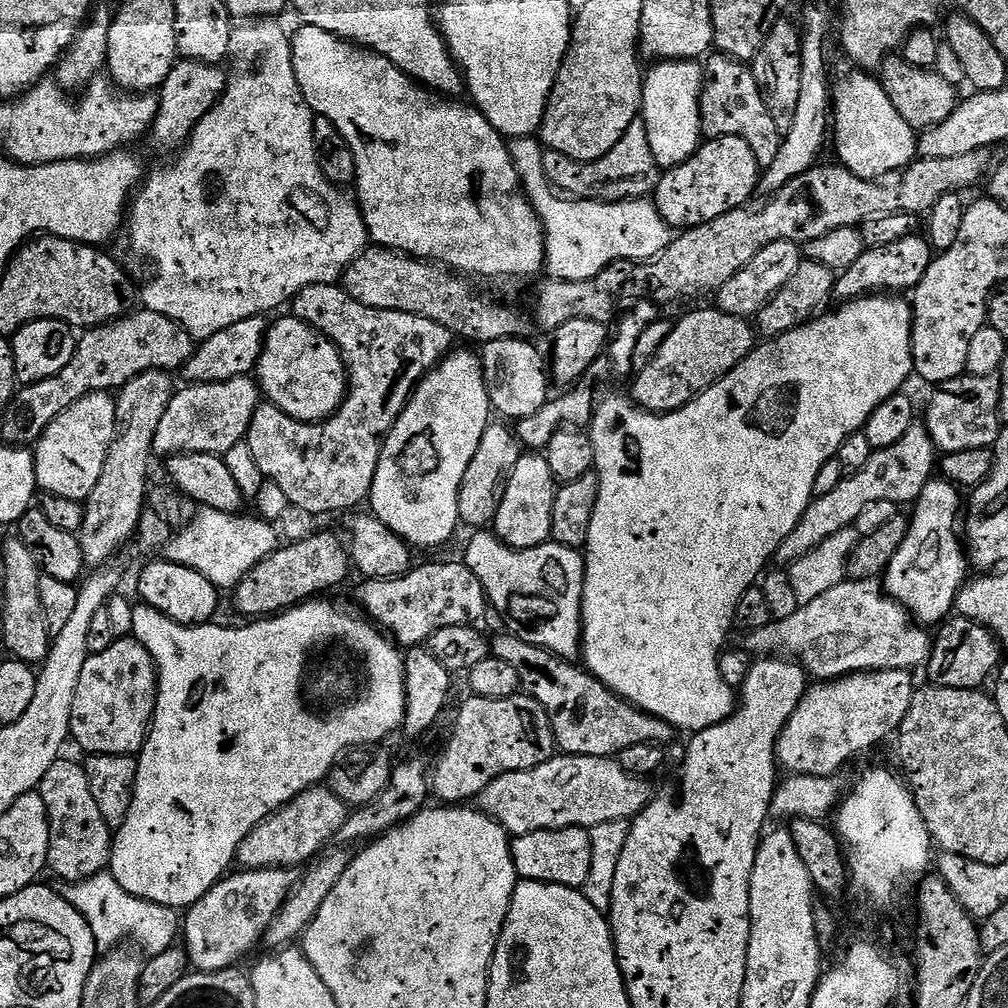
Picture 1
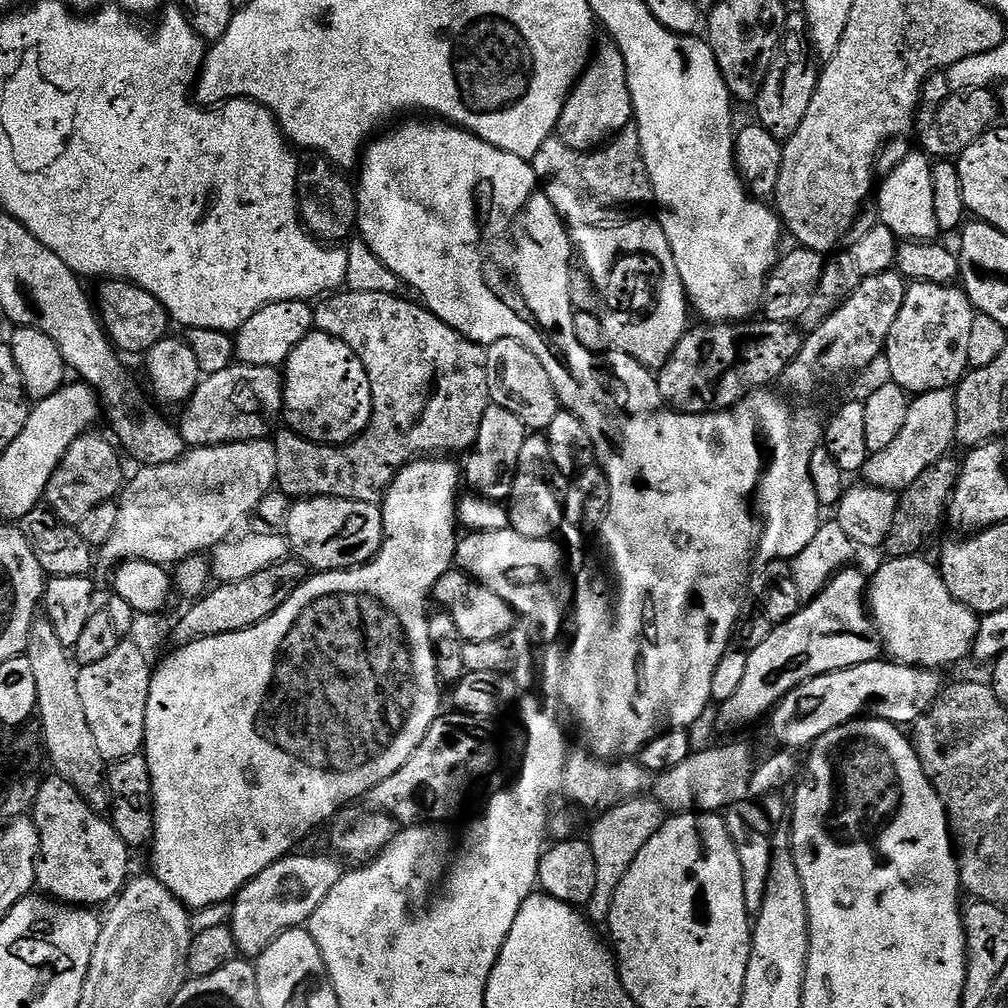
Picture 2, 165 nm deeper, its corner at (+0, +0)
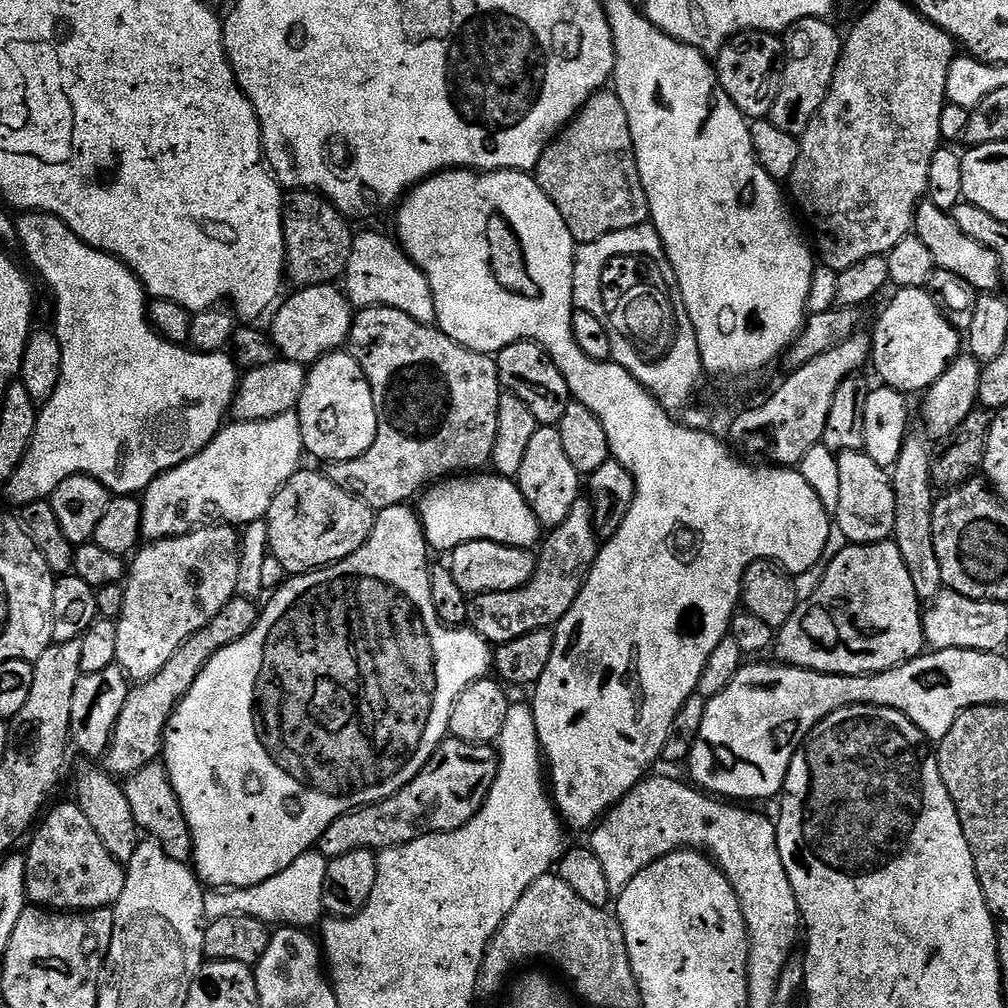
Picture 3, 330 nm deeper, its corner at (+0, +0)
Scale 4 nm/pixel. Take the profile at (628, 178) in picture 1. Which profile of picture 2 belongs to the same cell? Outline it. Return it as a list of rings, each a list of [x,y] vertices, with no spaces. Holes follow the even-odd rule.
[[[628,123],[603,146],[591,151],[571,149],[566,142],[553,138],[542,142],[531,166],[546,198],[565,225],[577,228],[599,228],[623,222],[649,203],[656,195],[642,158],[640,135],[635,123]]]

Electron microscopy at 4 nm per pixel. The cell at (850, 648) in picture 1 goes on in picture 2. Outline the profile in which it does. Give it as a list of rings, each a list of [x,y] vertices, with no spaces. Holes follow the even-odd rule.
[[[917,554],[885,559],[885,564],[868,580],[866,607],[876,626],[876,633],[880,635],[883,651],[895,663],[944,670],[947,664],[956,664],[972,656],[980,621],[977,613],[971,612],[965,604],[958,602],[958,598],[954,598],[954,594],[950,594],[950,590],[946,590],[946,582],[940,577],[939,567],[924,558]]]

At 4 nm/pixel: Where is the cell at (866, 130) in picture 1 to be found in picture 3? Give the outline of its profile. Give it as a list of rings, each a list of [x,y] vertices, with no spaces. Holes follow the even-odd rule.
[[[931,202],[921,203],[916,210],[914,234],[926,246],[926,250],[930,250],[930,258],[934,258],[937,268],[950,270],[950,274],[958,274],[958,278],[966,278],[966,282],[970,282],[970,286],[974,286],[977,293],[992,294],[999,289],[996,287],[1001,287],[1000,263],[994,250],[962,234],[962,230],[958,230],[958,222],[954,222],[954,218],[947,211],[939,209]]]

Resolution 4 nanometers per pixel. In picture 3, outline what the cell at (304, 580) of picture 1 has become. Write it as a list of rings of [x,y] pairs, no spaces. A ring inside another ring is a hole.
[[[233,598],[226,602],[226,606],[222,606],[222,610],[218,610],[218,614],[214,614],[214,618],[210,618],[210,622],[202,626],[202,630],[186,638],[182,646],[174,650],[174,656],[166,662],[166,666],[162,666],[162,670],[158,670],[149,680],[139,681],[135,686],[129,687],[126,706],[122,706],[122,714],[118,714],[108,749],[102,757],[102,767],[108,775],[127,778],[142,770],[142,766],[155,764],[161,759],[164,730],[172,717],[172,711],[179,706],[180,699],[187,694],[189,686],[198,678],[206,662],[210,662],[210,658],[218,654],[218,650],[238,642],[252,629],[258,615],[257,609],[252,607],[253,601],[243,598]]]

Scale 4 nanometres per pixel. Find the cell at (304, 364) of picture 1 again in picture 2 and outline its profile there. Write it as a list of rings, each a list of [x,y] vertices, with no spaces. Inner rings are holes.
[[[311,331],[282,366],[284,381],[283,419],[287,427],[315,444],[347,444],[363,432],[372,417],[370,378],[366,366],[338,338],[325,332]]]

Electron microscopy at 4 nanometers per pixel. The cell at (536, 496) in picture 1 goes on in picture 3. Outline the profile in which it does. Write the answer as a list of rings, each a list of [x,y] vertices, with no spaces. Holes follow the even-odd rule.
[[[537,427],[534,438],[530,438],[530,446],[526,450],[526,458],[522,461],[522,470],[518,477],[520,492],[526,498],[530,510],[538,518],[545,529],[557,528],[570,514],[570,506],[582,496],[582,477],[570,463],[566,450],[562,447],[562,434],[559,427]]]

